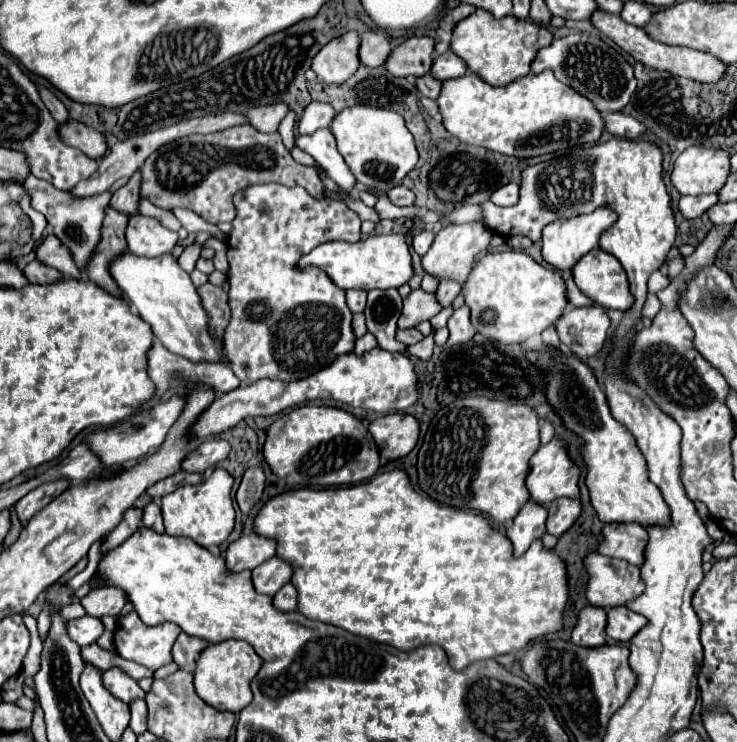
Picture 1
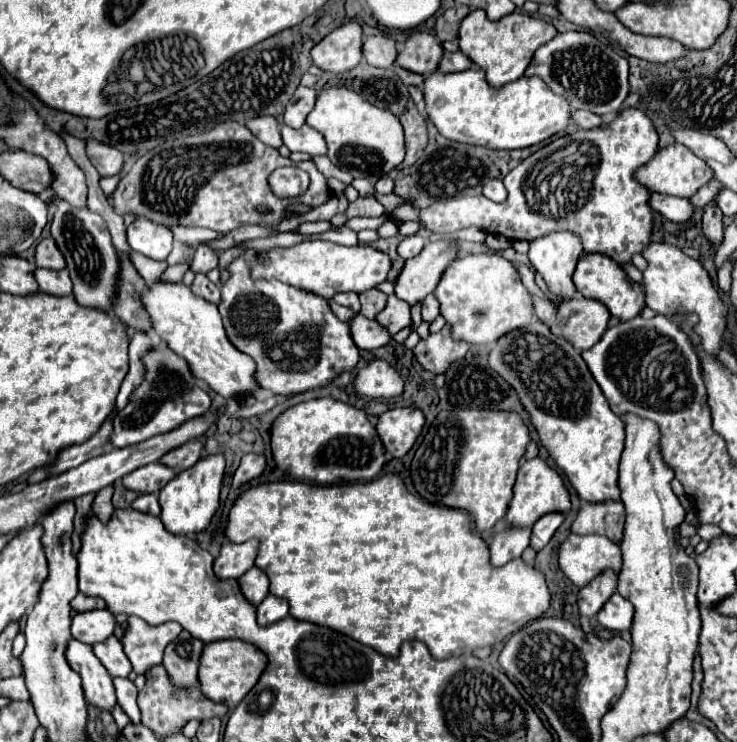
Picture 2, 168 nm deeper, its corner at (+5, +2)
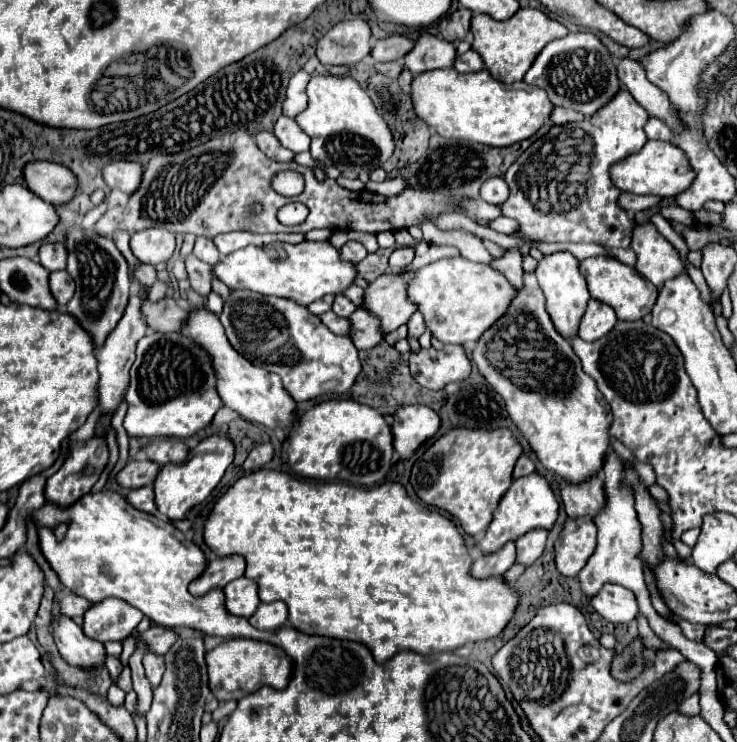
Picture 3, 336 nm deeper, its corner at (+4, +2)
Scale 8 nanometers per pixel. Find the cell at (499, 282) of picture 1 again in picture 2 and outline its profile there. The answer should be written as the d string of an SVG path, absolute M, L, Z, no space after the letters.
M479 253L451 261L433 295L439 301L439 313L451 327L451 337L469 345L491 345L501 335L533 321L531 293L521 283L513 263L499 253Z

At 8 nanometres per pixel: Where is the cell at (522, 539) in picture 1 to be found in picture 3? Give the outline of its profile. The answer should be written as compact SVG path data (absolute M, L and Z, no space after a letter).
M510 541L508 545L504 545L504 549L496 551L496 553L486 553L482 557L478 557L474 561L472 567L472 575L476 579L486 579L486 577L496 577L496 575L504 575L516 561L516 543Z

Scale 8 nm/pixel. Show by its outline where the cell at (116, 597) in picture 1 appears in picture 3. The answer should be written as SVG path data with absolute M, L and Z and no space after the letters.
M74 593L70 595L64 595L60 599L60 613L66 615L66 617L76 617L76 615L82 615L88 607L92 607L92 603L84 597L78 597Z

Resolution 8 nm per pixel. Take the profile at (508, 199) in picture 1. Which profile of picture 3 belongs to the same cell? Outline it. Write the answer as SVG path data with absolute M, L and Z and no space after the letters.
M492 177L488 179L482 189L480 189L480 197L486 201L486 203L492 203L492 205L502 205L506 199L508 199L508 185L502 177Z

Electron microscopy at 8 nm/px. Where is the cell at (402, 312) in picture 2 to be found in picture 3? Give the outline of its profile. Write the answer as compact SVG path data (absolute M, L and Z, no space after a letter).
M356 309L350 315L352 321L352 341L358 349L372 349L384 339L384 331L380 327L380 317L372 317L366 309Z

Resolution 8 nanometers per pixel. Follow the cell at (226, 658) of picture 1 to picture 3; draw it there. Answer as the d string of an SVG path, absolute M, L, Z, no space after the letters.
M230 639L226 643L220 643L206 653L206 665L210 675L210 691L220 703L238 701L262 685L284 689L292 673L292 659L284 653L284 649L254 639Z

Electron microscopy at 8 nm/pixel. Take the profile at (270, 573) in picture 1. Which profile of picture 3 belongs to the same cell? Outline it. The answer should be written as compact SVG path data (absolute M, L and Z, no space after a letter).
M240 577L224 587L226 593L226 609L232 615L250 617L254 609L260 605L258 597L258 583L250 581L248 577Z

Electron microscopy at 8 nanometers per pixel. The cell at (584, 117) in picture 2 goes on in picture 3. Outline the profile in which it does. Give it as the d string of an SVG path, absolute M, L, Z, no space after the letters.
M554 107L552 111L552 123L554 125L564 125L564 123L572 123L572 121L584 121L586 117L582 113L576 113L574 109L564 109L564 107Z

